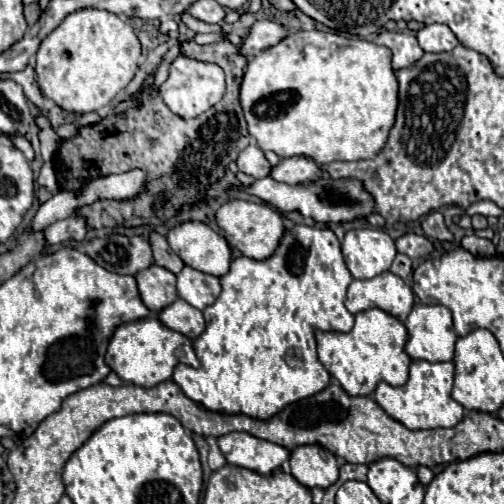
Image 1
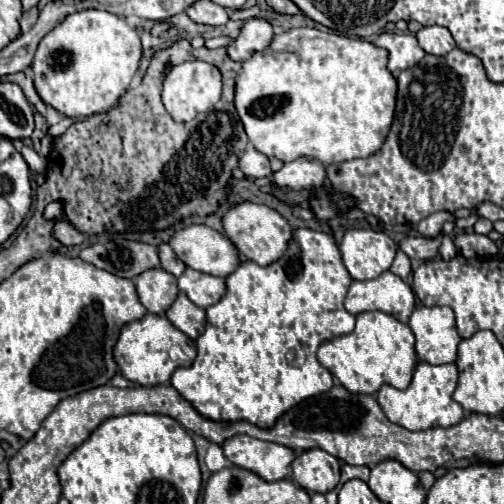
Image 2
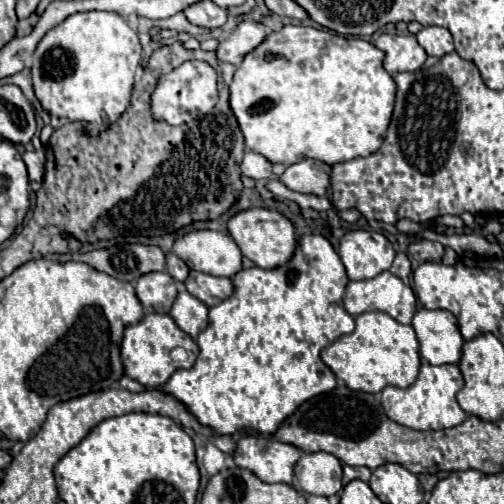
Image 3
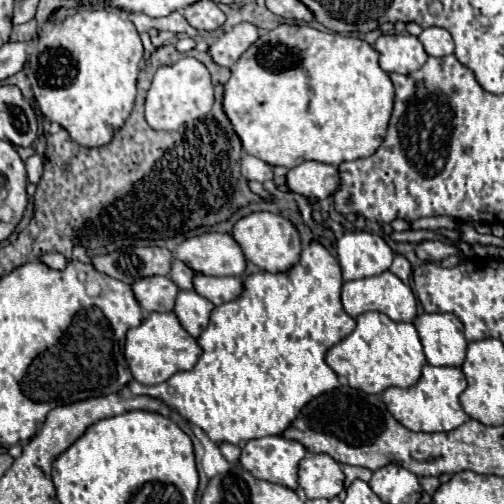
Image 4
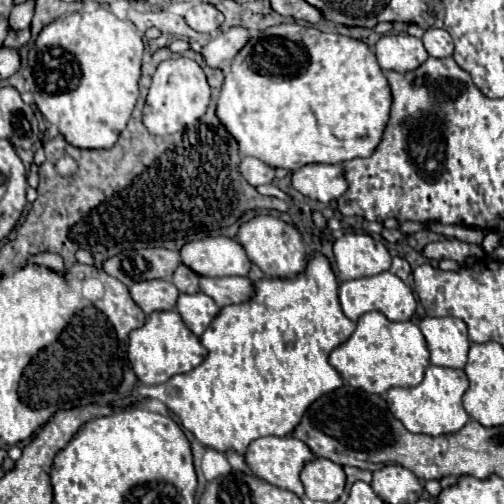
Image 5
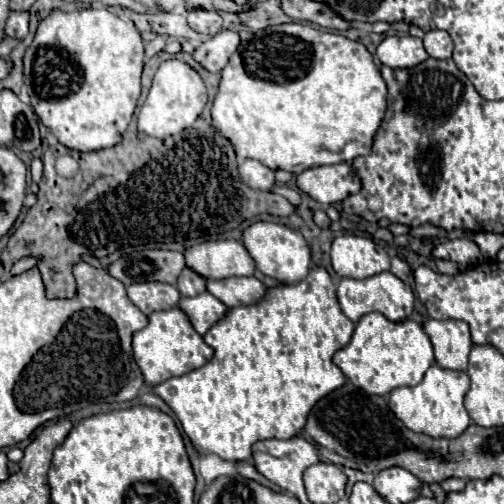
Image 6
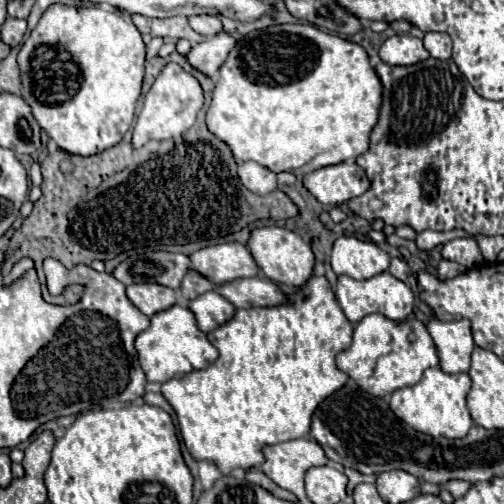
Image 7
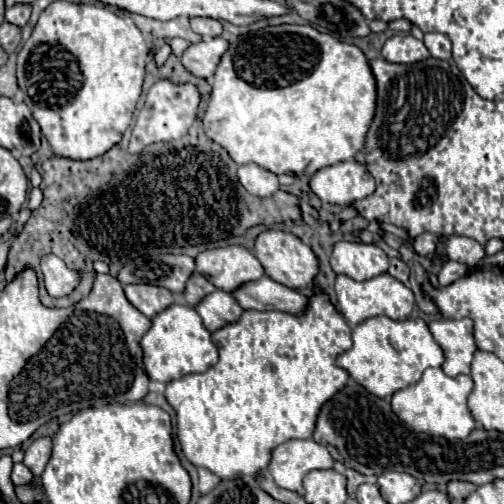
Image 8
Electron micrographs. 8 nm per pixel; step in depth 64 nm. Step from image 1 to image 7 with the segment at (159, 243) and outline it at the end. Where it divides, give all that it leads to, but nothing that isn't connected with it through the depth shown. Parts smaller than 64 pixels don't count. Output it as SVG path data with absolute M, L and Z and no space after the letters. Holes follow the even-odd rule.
M188 270L188 276L184 276L184 284L180 288L180 292L186 300L194 300L210 290L214 290L214 284L208 278L204 278L202 274L198 274L196 270Z

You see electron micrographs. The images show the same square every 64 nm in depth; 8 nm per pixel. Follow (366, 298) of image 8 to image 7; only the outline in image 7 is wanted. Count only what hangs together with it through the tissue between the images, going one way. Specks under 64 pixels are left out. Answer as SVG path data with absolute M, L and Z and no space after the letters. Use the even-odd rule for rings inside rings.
M382 272L376 274L364 282L352 280L350 276L338 276L338 284L336 284L336 300L342 308L342 312L346 314L346 318L356 324L360 322L364 316L368 314L384 314L390 320L406 320L414 308L414 294L412 290L400 282L398 278L394 278L390 272Z

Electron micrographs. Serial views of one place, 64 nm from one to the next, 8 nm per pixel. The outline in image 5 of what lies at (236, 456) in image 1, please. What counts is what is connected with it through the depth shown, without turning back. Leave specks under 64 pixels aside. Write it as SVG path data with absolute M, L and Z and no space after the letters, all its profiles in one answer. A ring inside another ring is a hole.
M266 436L266 438L258 438L254 440L250 446L248 446L248 452L246 452L246 462L248 466L252 468L252 472L266 480L268 484L272 486L278 486L278 488L284 488L284 490L290 490L294 492L298 498L304 496L304 486L300 482L300 472L302 468L314 460L314 454L312 450L308 448L308 444L304 444L302 440L294 438L294 436L284 436L284 438L278 438L278 436Z

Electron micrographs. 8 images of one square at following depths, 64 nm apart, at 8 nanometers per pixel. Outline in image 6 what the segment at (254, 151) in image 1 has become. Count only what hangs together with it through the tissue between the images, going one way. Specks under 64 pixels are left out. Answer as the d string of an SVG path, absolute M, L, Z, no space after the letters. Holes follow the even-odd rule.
M244 160L238 166L240 178L252 190L270 190L274 186L274 170L266 168L258 160Z

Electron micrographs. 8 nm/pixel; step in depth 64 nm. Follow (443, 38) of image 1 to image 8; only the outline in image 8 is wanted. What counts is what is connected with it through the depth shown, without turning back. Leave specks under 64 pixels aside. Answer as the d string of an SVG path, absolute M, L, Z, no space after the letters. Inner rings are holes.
M428 32L428 34L424 34L424 44L434 58L440 58L440 60L450 60L452 58L452 42L446 34Z

